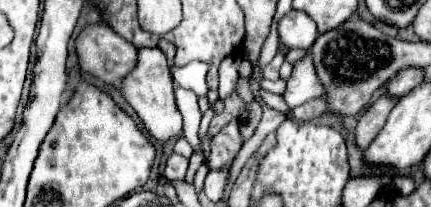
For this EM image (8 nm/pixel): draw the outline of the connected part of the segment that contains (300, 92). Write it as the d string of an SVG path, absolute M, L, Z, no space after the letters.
M304 56L292 64L292 76L288 78L284 99L290 110L302 105L304 100L320 98L324 88L316 76L310 56Z

